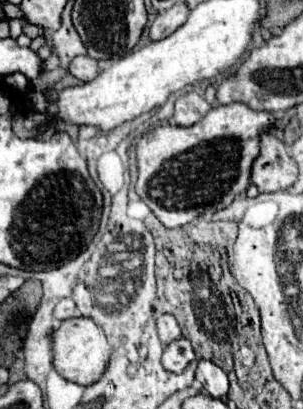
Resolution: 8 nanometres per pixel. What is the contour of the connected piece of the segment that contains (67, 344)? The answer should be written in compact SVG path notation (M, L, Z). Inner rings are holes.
M73 317L73 319L65 319L61 321L59 329L55 329L51 333L51 343L53 343L53 367L57 369L57 373L73 383L79 385L93 385L95 381L101 379L107 363L109 363L109 355L111 355L111 347L103 335L103 329L97 327L91 319L87 317Z

